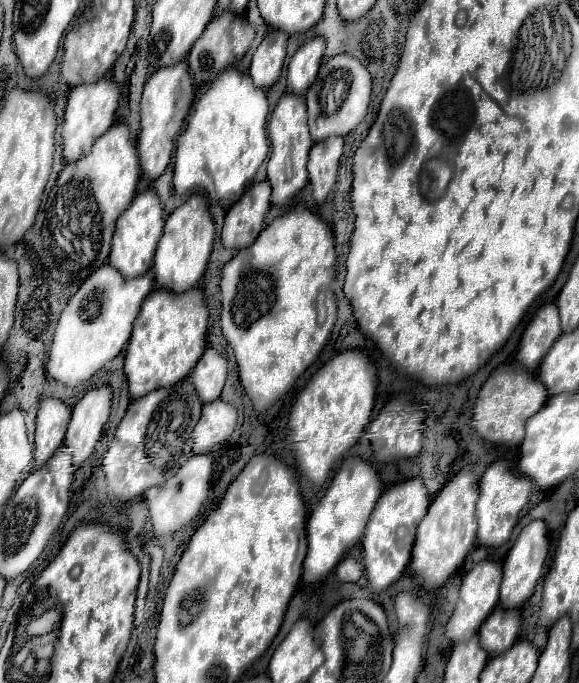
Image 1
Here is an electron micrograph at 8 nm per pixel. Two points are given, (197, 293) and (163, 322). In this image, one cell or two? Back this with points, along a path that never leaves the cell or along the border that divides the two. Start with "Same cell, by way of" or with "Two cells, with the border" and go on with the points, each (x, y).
Same cell, by way of (176, 303)

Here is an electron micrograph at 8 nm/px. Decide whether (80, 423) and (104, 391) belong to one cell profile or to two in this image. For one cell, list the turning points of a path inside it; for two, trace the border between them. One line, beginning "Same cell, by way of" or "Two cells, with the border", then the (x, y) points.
Same cell, by way of (84, 424)

